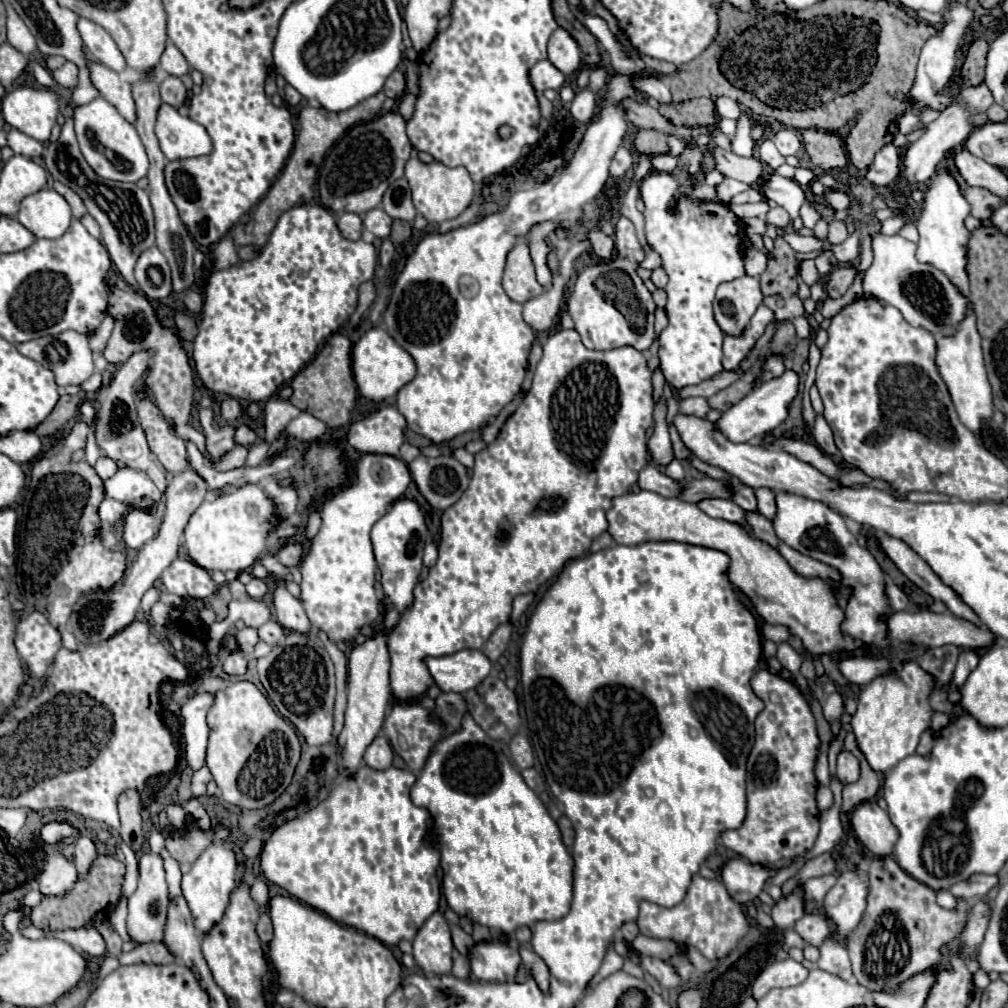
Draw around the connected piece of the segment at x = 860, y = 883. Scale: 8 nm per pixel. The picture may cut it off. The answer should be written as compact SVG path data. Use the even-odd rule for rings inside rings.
M863 869L843 871L835 883L835 887L825 897L825 911L837 925L837 939L845 941L845 937L859 925L869 893L869 875Z

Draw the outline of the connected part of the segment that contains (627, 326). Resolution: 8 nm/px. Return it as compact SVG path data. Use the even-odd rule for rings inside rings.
M619 217L615 223L615 249L617 255L611 263L595 263L579 273L575 289L567 299L567 309L587 349L631 345L637 351L647 351L655 343L655 303L643 281L635 275L635 261L641 261L645 253L637 241L635 227L627 217Z

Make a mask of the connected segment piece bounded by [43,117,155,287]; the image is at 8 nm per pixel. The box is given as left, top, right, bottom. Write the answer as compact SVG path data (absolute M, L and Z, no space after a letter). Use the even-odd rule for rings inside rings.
M69 117L63 123L61 129L61 137L55 143L49 143L45 153L43 153L43 163L47 167L47 171L53 175L55 181L61 181L63 185L71 187L85 203L89 215L99 223L101 227L101 237L103 243L109 251L109 257L115 265L115 269L121 273L121 277L137 287L135 279L133 279L133 265L135 259L139 259L139 255L155 245L155 227L153 227L153 209L149 203L149 195L147 191L139 189L135 183L119 183L119 181L107 181L107 179L99 179L91 167L87 165L87 161L83 159L77 139L75 139L75 129L73 129L73 117Z

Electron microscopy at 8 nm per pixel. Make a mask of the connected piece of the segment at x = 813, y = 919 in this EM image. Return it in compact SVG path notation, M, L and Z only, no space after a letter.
M819 913L805 915L803 919L799 919L799 923L795 923L795 931L805 939L805 943L815 947L819 947L831 933L827 921Z

